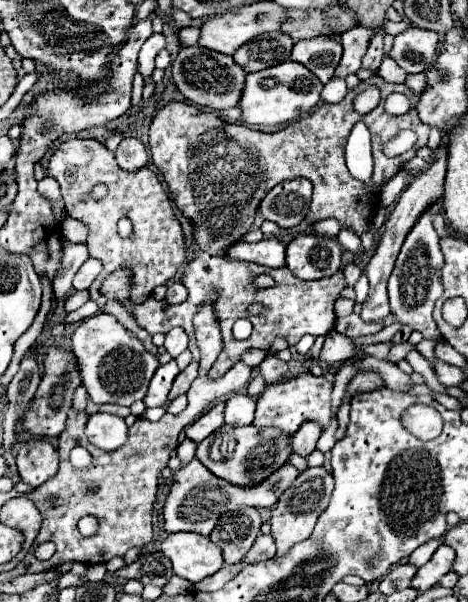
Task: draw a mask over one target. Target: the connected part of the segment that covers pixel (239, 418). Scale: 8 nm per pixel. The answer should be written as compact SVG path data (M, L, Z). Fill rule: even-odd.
M237 393L227 399L225 407L225 423L231 427L243 427L253 423L255 413L255 397L247 393Z

